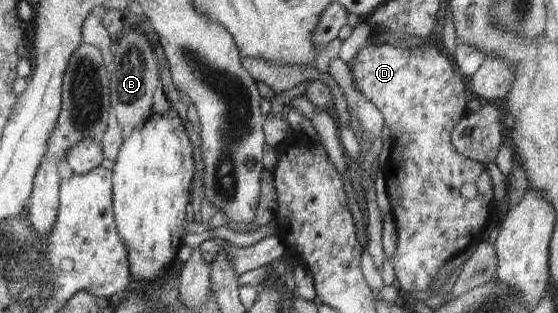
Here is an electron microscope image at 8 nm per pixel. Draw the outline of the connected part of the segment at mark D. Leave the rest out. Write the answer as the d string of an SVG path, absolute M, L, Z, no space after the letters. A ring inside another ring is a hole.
M373 42L366 45L355 57L355 62L351 64L352 78L354 79L354 89L360 91L371 103L374 103L383 113L385 117L385 123L387 127L391 129L391 135L395 137L395 147L393 147L393 153L389 157L389 163L393 163L397 167L397 171L403 171L399 175L407 175L407 177L387 177L387 193L388 198L391 199L391 212L394 220L397 223L397 231L399 231L399 243L393 257L394 271L397 281L399 281L399 290L403 297L408 297L410 293L425 292L429 289L431 282L435 281L439 269L443 267L443 264L451 259L455 259L463 250L466 250L469 246L474 243L482 241L481 236L488 224L488 221L493 218L492 213L495 208L494 196L493 196L493 184L491 183L491 176L487 171L487 166L483 162L475 161L474 159L467 159L462 155L459 155L455 151L455 147L452 146L450 138L451 129L459 123L460 119L463 119L469 113L467 108L467 97L465 97L465 90L467 89L467 78L463 77L457 69L457 65L454 63L453 58L446 53L442 47L431 47L427 43L427 47L419 49L403 49L399 45L389 45L388 43L376 43ZM463 183L475 183L477 189L479 189L479 195L477 199L469 201L465 197L461 197L459 189Z

